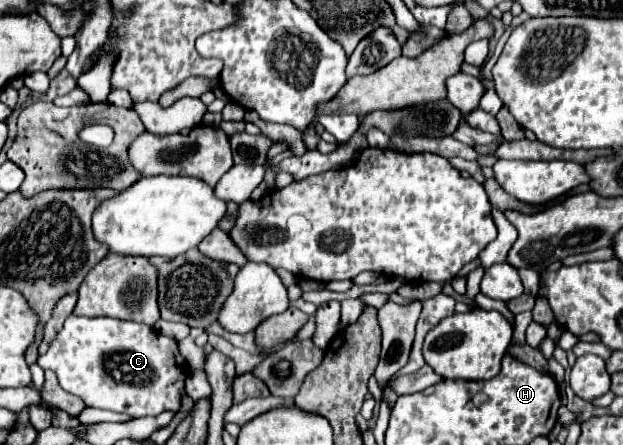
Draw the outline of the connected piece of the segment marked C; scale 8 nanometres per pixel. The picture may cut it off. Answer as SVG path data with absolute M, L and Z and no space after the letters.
M69 315L63 329L55 335L49 345L49 351L39 357L39 365L43 369L55 371L59 385L85 401L87 407L109 409L117 413L127 413L131 417L159 415L163 411L177 413L181 409L181 399L185 395L185 379L187 379L187 361L179 353L177 341L161 335L149 325L141 325L137 321L121 321L111 317L77 317Z

